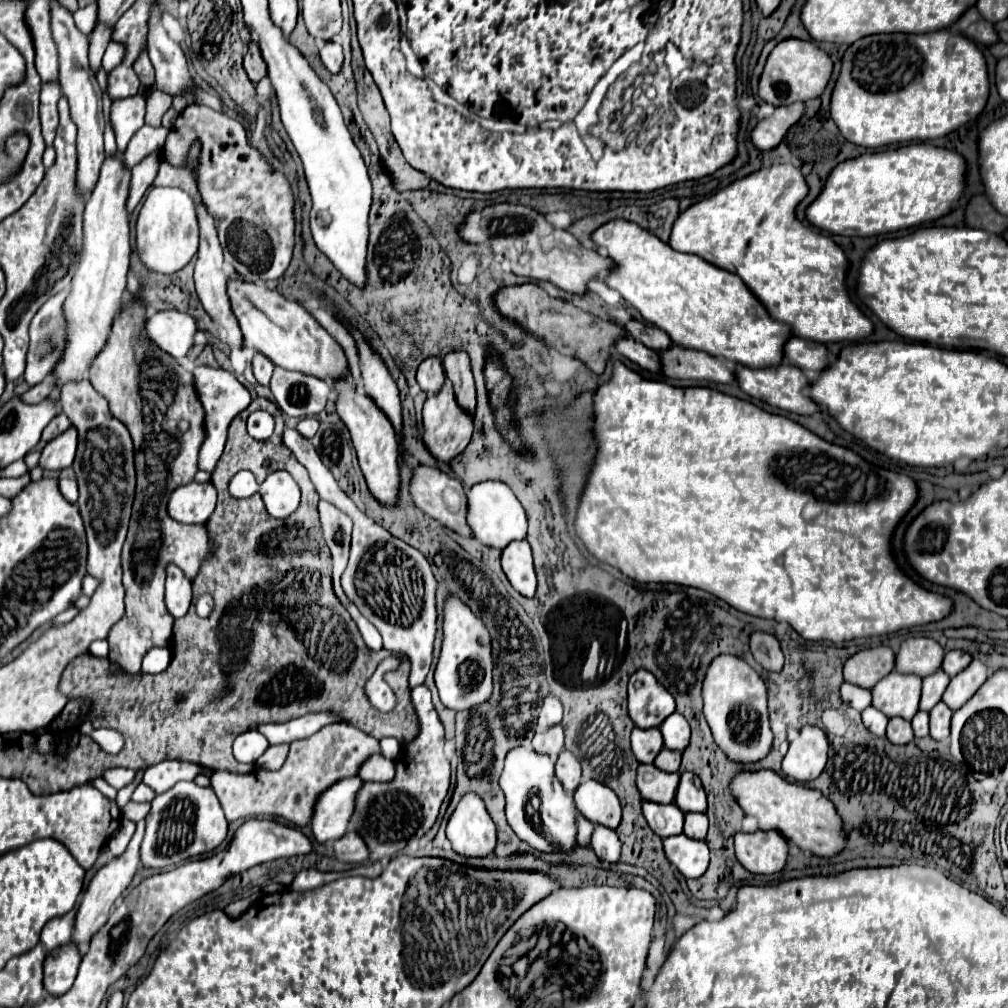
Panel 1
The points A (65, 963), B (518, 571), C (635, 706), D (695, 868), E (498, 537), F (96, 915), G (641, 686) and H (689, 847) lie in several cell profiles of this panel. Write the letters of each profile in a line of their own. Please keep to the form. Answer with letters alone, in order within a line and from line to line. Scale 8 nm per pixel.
A
B
C G
D H
E
F

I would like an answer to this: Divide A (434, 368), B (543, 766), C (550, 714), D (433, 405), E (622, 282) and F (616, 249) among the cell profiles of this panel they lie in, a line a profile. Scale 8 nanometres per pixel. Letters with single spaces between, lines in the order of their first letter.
A
B
C
D
E F

